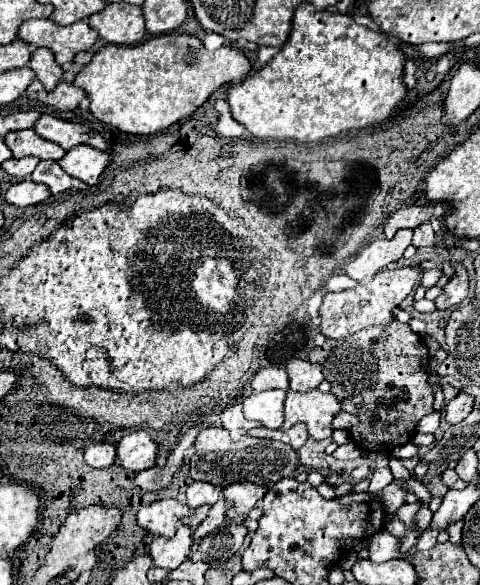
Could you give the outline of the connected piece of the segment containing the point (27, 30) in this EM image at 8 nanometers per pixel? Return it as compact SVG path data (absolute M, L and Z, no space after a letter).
M29 19L19 29L19 39L33 47L53 49L57 63L65 65L75 59L77 53L89 51L99 33L87 21L79 21L73 25L57 25L51 19Z

